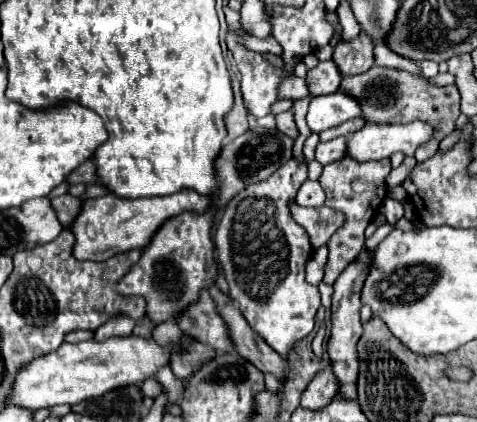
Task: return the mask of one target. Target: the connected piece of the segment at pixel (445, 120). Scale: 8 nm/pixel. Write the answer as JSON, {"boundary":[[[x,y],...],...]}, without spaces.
{"boundary":[[[376,65],[364,75],[344,77],[340,89],[344,89],[344,93],[352,93],[360,101],[364,109],[362,117],[370,123],[412,123],[416,119],[428,121],[430,125],[440,125],[440,141],[448,133],[452,133],[460,115],[460,93],[456,85],[438,87],[426,81],[422,75],[416,77],[406,71],[396,71],[388,67]]]}

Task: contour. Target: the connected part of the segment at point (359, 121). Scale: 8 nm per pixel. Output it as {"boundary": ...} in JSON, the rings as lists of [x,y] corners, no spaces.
{"boundary":[[[358,117],[350,121],[346,121],[346,123],[343,123],[338,127],[330,128],[320,133],[320,142],[326,142],[340,136],[344,136],[346,137],[346,139],[349,139],[351,138],[353,133],[360,130],[366,124],[367,122],[361,117]]]}

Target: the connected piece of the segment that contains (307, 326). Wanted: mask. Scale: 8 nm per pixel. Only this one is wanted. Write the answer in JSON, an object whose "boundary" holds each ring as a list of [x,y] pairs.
{"boundary":[[[288,159],[268,179],[232,197],[214,237],[218,261],[232,287],[232,299],[240,305],[250,327],[280,355],[286,355],[294,341],[312,331],[320,307],[318,287],[306,281],[306,261],[314,249],[306,229],[290,215],[290,203],[306,177],[306,161]]]}

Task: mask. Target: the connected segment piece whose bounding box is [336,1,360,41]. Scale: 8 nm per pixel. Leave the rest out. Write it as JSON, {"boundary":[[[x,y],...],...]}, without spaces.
{"boundary":[[[340,1],[336,13],[342,23],[342,39],[344,41],[352,41],[356,35],[360,35],[360,25],[356,25],[356,19],[352,17],[352,11],[348,9],[346,1]]]}

